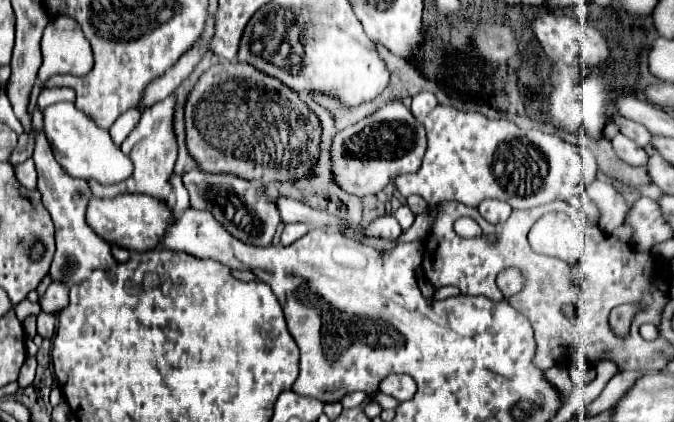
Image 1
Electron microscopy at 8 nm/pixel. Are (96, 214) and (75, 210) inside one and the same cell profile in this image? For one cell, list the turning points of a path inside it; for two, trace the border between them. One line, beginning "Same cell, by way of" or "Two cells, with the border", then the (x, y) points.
Two cells, with the border (93, 196), (87, 204), (85, 212), (86, 223), (88, 227), (95, 231), (97, 236), (100, 236), (111, 245)

